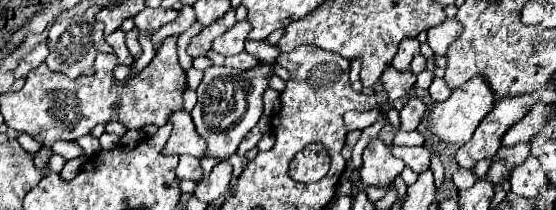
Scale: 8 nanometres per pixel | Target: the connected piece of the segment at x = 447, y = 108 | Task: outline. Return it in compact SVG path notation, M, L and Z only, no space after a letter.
M473 76L469 82L465 82L465 86L459 86L457 90L453 90L453 94L445 102L435 104L435 108L429 116L431 132L437 134L439 140L443 140L443 142L465 144L477 130L479 122L493 110L493 104L495 104L495 94L489 88L489 82L485 82L479 76Z

